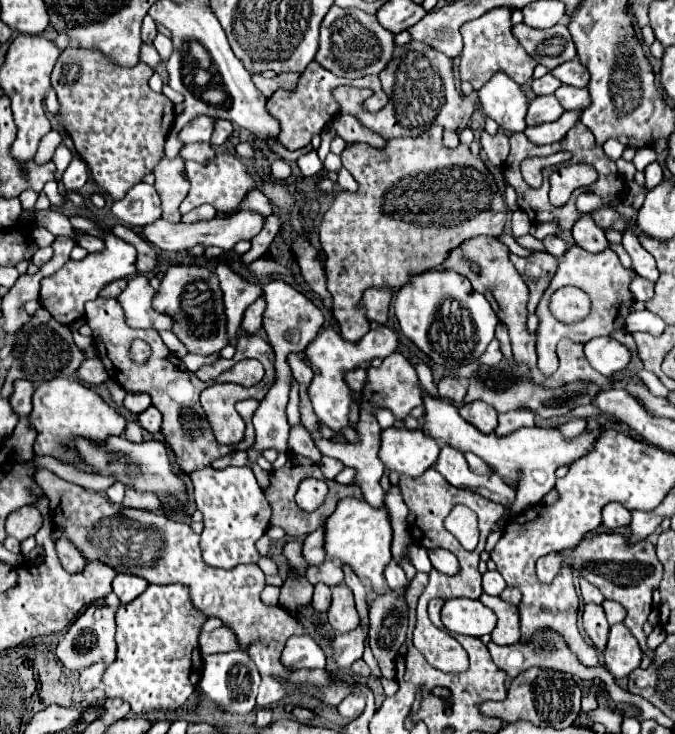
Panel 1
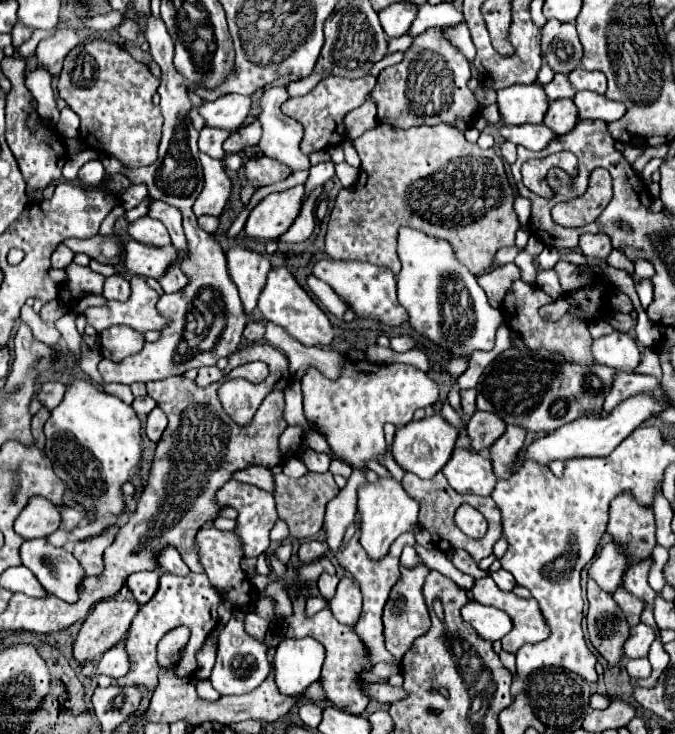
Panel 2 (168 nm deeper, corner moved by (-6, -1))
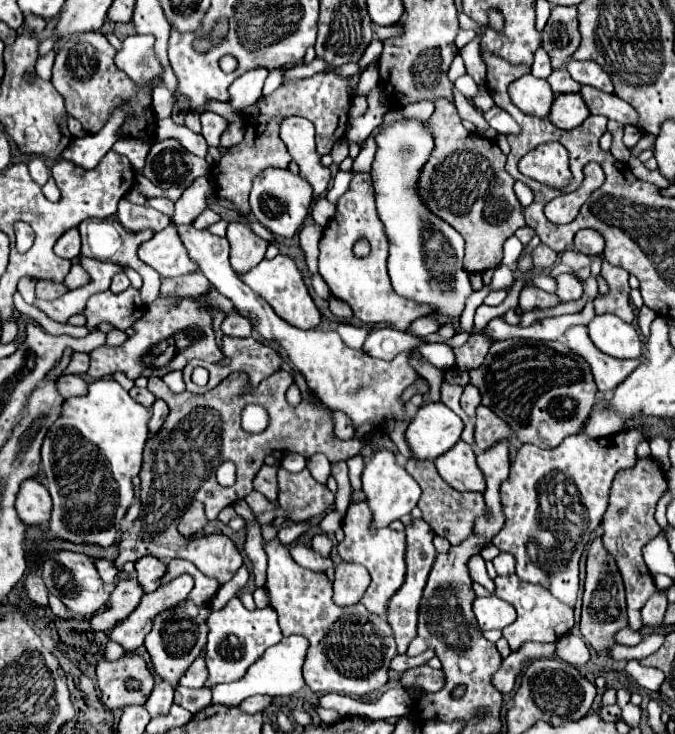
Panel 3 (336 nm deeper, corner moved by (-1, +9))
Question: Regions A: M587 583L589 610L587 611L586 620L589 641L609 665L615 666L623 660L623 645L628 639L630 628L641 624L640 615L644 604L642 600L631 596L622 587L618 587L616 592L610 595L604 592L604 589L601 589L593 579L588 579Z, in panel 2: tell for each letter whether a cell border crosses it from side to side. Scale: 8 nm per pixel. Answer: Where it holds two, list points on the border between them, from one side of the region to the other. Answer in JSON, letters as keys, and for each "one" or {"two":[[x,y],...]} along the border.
{"A":{"two":[[611,595],[621,611],[631,626]]}}

